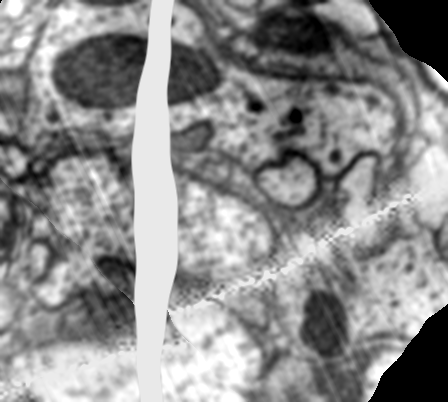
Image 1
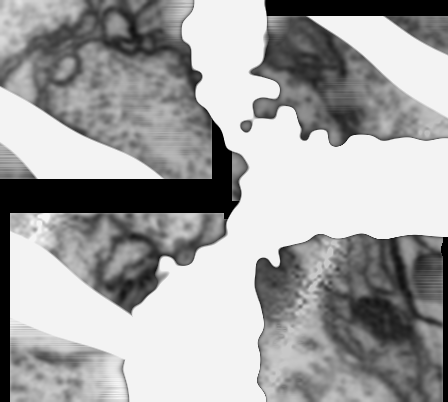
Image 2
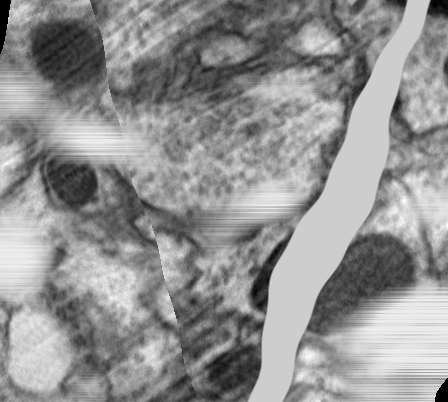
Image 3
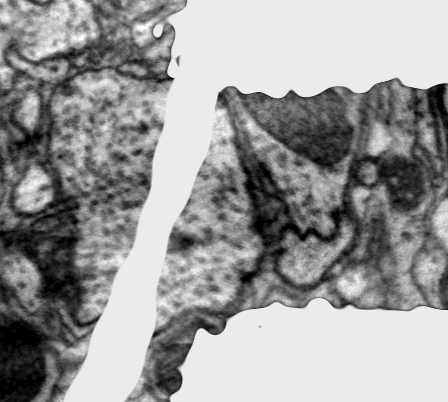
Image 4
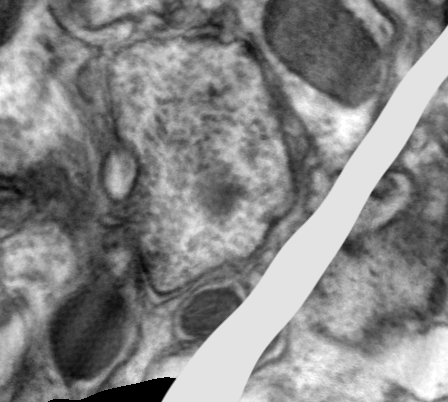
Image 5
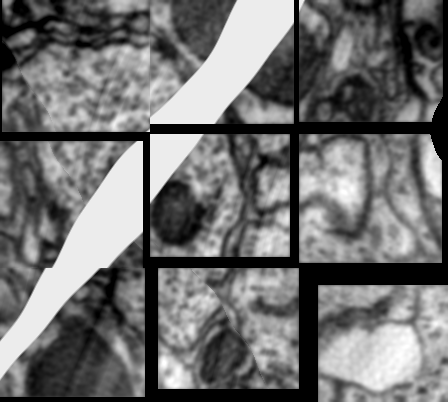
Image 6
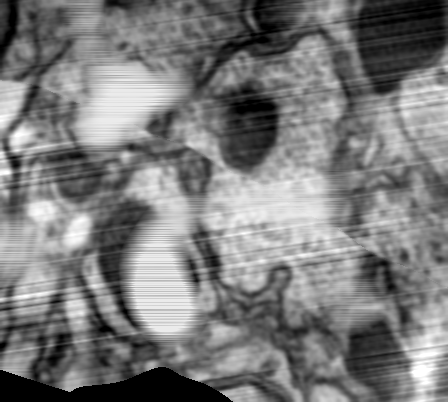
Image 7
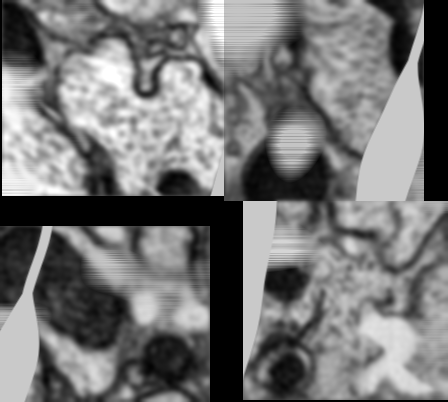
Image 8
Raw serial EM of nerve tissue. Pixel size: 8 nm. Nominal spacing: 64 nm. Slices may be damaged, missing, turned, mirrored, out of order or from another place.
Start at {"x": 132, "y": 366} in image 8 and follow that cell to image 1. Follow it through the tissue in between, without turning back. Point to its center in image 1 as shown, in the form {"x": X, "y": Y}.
{"x": 242, "y": 46}

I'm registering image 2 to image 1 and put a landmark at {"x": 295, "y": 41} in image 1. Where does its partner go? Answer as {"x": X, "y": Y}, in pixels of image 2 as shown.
{"x": 384, "y": 329}

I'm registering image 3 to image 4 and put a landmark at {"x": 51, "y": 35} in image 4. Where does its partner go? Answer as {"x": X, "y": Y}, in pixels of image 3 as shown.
{"x": 414, "y": 78}

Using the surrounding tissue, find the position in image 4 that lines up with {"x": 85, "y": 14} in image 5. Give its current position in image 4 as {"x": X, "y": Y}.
{"x": 29, "y": 47}

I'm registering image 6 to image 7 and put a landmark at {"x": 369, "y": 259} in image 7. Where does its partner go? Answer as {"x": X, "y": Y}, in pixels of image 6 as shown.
{"x": 33, "y": 148}

